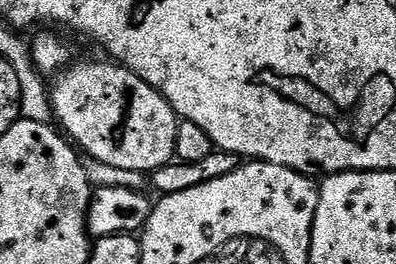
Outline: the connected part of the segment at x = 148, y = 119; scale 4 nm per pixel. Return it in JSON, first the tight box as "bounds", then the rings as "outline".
{"bounds":[48,60,180,172],"outline":[[[110,60],[105,61],[75,61],[53,79],[55,82],[52,82],[48,90],[50,109],[56,122],[58,118],[57,125],[64,131],[65,137],[83,155],[100,160],[104,164],[112,164],[112,168],[153,172],[175,161],[176,128],[180,119],[168,104],[166,97],[156,92],[156,88],[152,88],[144,80],[140,80],[140,76],[136,76],[125,66]]]}

